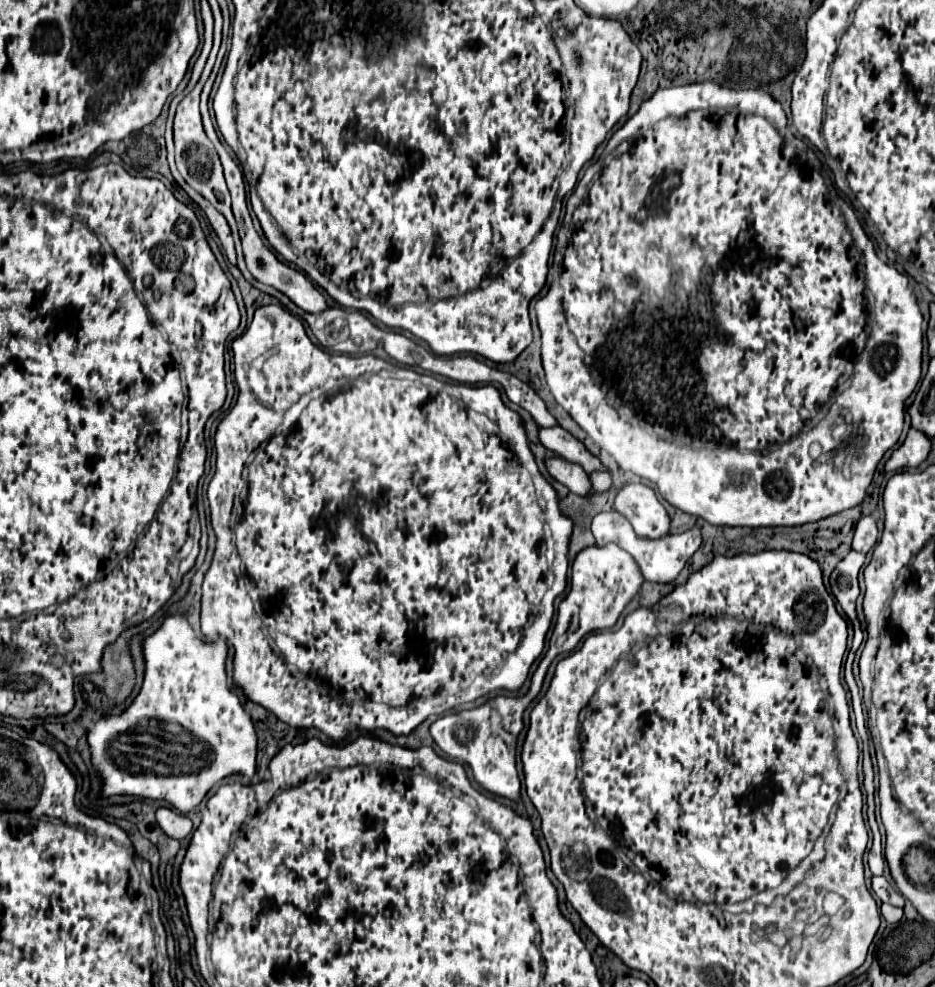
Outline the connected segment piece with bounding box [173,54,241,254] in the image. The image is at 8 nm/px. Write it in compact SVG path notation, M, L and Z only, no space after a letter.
M209 54L207 62L205 62L205 70L201 72L201 78L197 82L197 86L179 102L177 106L177 112L175 112L175 120L173 120L173 142L175 142L175 164L177 164L177 170L181 172L183 180L195 188L201 196L205 196L229 222L231 226L231 234L233 234L233 240L235 240L235 250L237 254L241 254L241 240L239 240L239 234L237 234L237 224L235 224L235 218L233 218L233 212L231 212L231 196L229 196L229 188L225 184L225 178L223 178L223 168L221 168L221 162L219 162L219 156L213 148L213 144L209 142L209 138L205 136L205 130L203 130L203 124L201 124L201 114L199 114L199 94L201 94L201 88L213 68L213 62L215 62L215 56L217 54Z

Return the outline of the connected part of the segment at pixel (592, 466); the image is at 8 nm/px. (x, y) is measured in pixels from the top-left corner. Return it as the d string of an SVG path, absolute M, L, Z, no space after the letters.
M539 426L537 428L537 434L539 434L539 442L547 450L559 454L561 458L565 458L569 462L581 464L587 474L591 470L605 470L605 466L601 464L601 460L595 458L593 454L589 454L585 450L585 446L577 438L573 438L567 430L563 430L559 426L551 426L551 428L541 428Z

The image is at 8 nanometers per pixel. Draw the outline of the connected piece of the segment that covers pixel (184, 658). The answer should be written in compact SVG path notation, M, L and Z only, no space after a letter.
M167 614L163 624L143 640L143 684L135 700L121 714L103 712L99 690L89 680L81 682L87 702L91 702L91 706L95 706L99 712L95 724L87 728L87 744L91 764L101 778L101 798L135 796L143 800L163 800L181 814L187 814L223 778L231 774L251 778L255 774L255 726L247 710L243 710L239 698L227 686L225 660L227 644L223 640L201 640L195 636L183 614Z

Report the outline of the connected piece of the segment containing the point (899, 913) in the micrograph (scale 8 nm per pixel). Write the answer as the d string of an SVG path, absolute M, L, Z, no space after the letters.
M884 903L880 907L881 915L887 921L888 924L898 924L903 917L903 909Z

